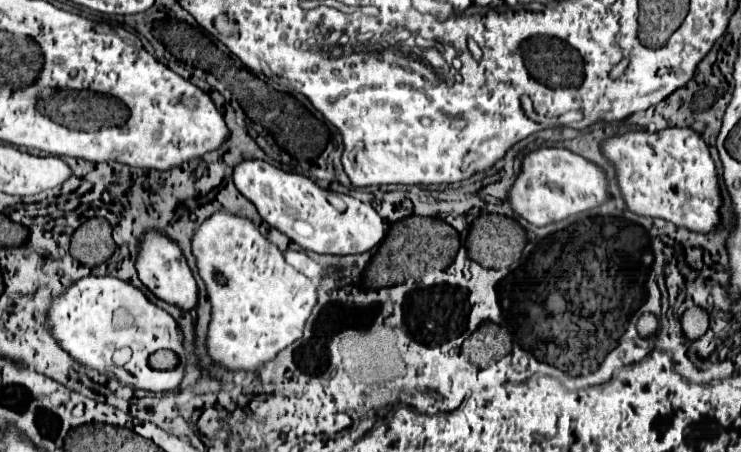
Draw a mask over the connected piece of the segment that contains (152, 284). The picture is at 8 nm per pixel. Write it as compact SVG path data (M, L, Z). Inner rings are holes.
M146 232L142 242L140 242L140 252L138 252L138 260L136 260L136 270L138 270L138 278L142 280L142 284L160 300L180 308L180 310L194 310L196 302L198 302L198 286L196 280L192 276L192 270L186 264L184 254L180 252L180 248L176 246L176 242L172 242L168 236L162 236L160 232Z

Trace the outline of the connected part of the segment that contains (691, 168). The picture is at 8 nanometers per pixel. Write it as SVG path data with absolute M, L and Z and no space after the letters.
M668 128L662 132L635 130L622 136L608 138L602 144L602 150L608 156L608 160L616 166L618 182L622 186L622 196L632 212L642 216L652 216L652 218L664 218L680 228L688 228L698 234L712 234L720 230L722 194L718 184L718 172L706 142L698 132L694 132L692 128Z

